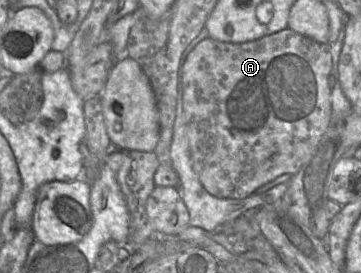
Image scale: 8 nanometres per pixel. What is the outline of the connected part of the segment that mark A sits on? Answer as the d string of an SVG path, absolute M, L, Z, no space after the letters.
M290 28L245 43L229 43L207 38L188 54L183 65L183 113L185 136L188 141L194 172L205 190L217 198L243 199L259 187L283 174L294 175L308 159L313 149L331 126L332 104L328 77L332 70L331 45L319 43Z

